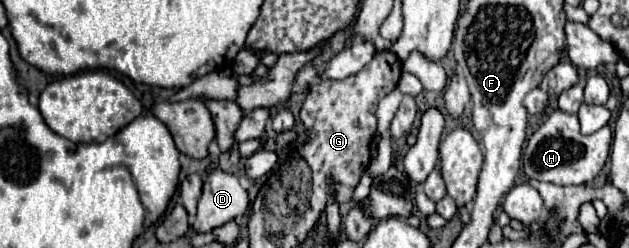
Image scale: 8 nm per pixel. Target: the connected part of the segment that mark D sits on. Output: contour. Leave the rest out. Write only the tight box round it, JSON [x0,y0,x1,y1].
[194,170,248,232]

